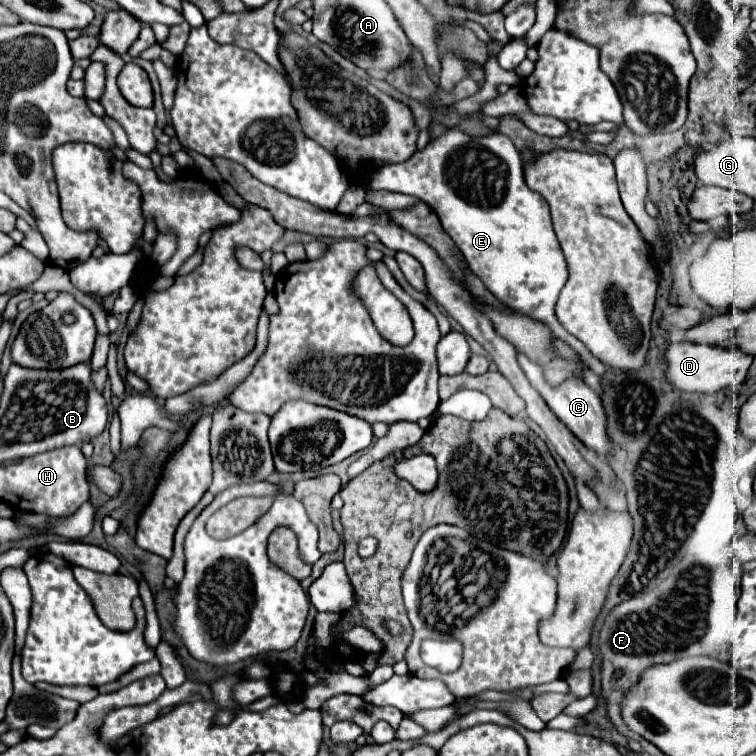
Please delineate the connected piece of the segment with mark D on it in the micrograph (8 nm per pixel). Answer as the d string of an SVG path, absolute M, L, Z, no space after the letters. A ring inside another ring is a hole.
M671 344L665 352L665 378L679 392L701 392L711 394L731 384L741 384L745 380L747 368L751 366L753 356L743 354L737 348L717 348L707 344Z

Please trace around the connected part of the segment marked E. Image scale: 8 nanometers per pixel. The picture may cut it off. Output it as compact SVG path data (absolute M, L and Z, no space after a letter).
M447 130L437 140L429 142L423 150L415 152L409 160L381 168L377 174L373 174L369 188L411 194L423 200L427 206L431 206L433 212L439 216L443 230L449 234L449 238L465 256L469 268L505 306L525 316L531 316L533 320L543 322L547 328L551 328L551 332L557 338L563 338L567 344L571 344L571 348L579 352L581 358L597 376L605 374L605 365L588 351L587 346L581 344L581 340L575 340L575 336L571 336L555 316L557 296L567 282L567 264L559 248L557 236L553 232L549 204L545 202L543 196L527 188L521 156L507 136L497 132L491 138L475 140L463 132Z

